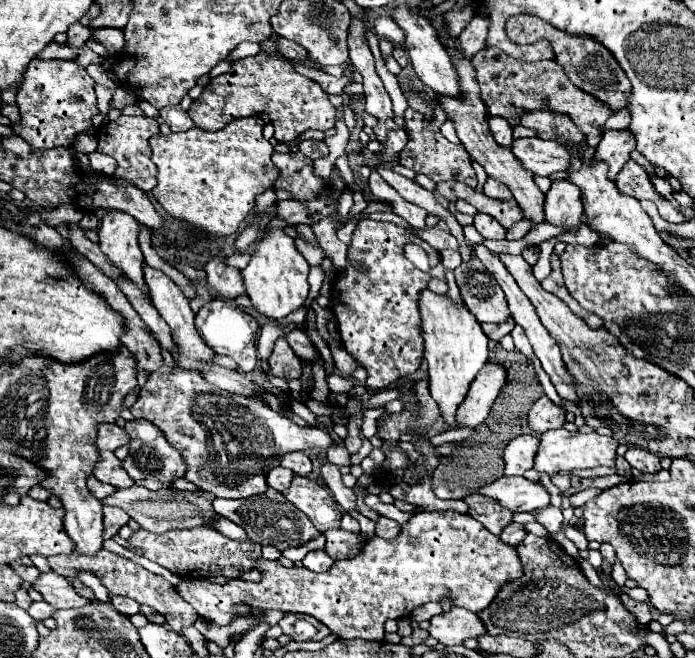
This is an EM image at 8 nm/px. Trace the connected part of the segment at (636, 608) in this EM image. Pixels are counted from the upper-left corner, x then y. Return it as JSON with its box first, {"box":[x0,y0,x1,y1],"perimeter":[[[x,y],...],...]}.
{"box":[624,600,652,626],"perimeter":[[[628,600],[628,604],[624,604],[624,608],[626,610],[630,610],[634,616],[638,616],[636,620],[642,624],[642,626],[646,626],[650,620],[652,620],[652,614],[650,614],[650,606],[646,604],[646,602],[630,602]]]}

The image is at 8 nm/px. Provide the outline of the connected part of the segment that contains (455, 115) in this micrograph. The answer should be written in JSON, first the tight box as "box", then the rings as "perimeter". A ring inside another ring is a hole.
{"box":[440,56,544,224],"perimeter":[[[450,56],[458,74],[460,74],[460,84],[462,84],[462,100],[450,100],[450,98],[442,98],[440,96],[440,102],[442,102],[442,108],[446,110],[446,116],[454,120],[454,126],[456,126],[456,134],[460,138],[460,142],[464,144],[466,152],[470,154],[470,158],[474,162],[478,162],[486,174],[494,180],[500,180],[504,182],[514,198],[518,200],[518,206],[524,210],[524,218],[530,218],[534,220],[534,224],[540,224],[544,222],[544,194],[538,190],[536,182],[534,182],[534,174],[528,172],[526,168],[522,168],[520,160],[512,154],[512,150],[506,150],[502,146],[498,146],[488,130],[488,116],[486,116],[486,106],[482,104],[482,98],[478,96],[478,82],[474,80],[474,68],[468,60],[454,60],[454,56]]]}

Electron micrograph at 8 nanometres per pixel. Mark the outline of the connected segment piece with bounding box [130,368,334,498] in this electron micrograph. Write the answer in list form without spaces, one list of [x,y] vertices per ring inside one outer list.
[[[160,368],[148,376],[140,398],[130,408],[134,418],[144,418],[162,428],[170,444],[182,450],[190,468],[186,480],[218,498],[250,498],[266,492],[266,476],[288,452],[334,446],[334,438],[320,426],[298,426],[270,410],[256,398],[236,396],[206,382],[198,372]]]

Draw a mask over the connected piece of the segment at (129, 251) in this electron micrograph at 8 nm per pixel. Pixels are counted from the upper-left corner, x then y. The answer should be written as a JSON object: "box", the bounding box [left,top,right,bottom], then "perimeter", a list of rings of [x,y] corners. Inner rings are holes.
{"box":[100,212,144,284],"perimeter":[[[106,212],[100,222],[100,248],[112,260],[112,264],[118,264],[134,284],[140,284],[144,280],[142,274],[142,252],[138,246],[138,222],[126,214],[126,212]]]}

